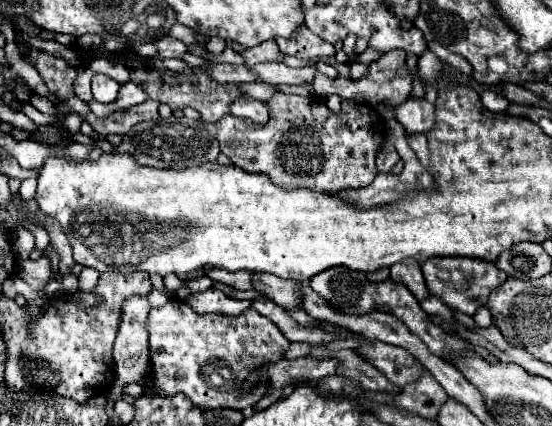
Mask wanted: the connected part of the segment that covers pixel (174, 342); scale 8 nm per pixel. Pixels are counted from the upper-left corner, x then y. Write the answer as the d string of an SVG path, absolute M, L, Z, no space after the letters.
M169 299L163 307L151 309L147 329L153 361L151 377L157 385L155 393L185 393L203 409L245 409L255 405L263 395L267 395L269 385L267 381L259 381L249 391L249 397L241 397L245 379L249 373L257 373L265 369L265 365L279 361L281 353L289 349L289 339L277 329L277 325L255 309L247 309L239 317L217 313L199 315L189 307L189 303Z

